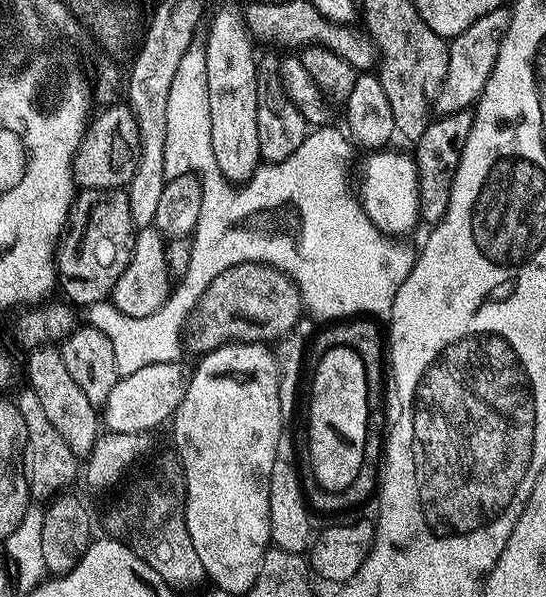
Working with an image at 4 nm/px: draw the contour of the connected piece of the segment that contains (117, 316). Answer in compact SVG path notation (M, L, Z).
M194 44L189 47L183 60L179 60L175 80L171 80L169 135L165 138L163 152L166 179L174 178L176 174L194 173L201 180L203 205L199 207L197 229L191 235L191 264L188 265L186 274L170 289L169 299L151 316L127 316L119 312L109 300L88 307L88 325L99 328L99 332L103 332L107 340L111 340L118 375L131 374L149 364L178 361L182 357L180 354L183 354L186 319L211 284L211 280L215 280L219 272L227 272L227 268L232 266L244 262L264 262L266 266L282 270L292 282L297 283L304 309L308 313L310 310L317 318L329 318L325 320L378 316L377 314L387 316L393 310L393 301L403 280L407 280L413 267L414 247L412 250L405 240L394 240L372 222L362 199L355 193L355 186L349 183L349 161L353 158L354 147L344 129L336 130L333 124L316 127L303 140L303 144L299 144L299 148L295 148L295 152L287 156L287 160L268 163L264 167L265 174L264 170L253 174L251 180L238 189L219 172L219 164L215 164L215 152L211 152L209 143L210 120L211 108L207 108L205 47Z

